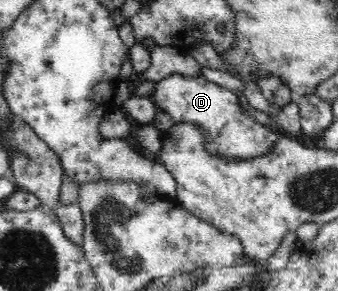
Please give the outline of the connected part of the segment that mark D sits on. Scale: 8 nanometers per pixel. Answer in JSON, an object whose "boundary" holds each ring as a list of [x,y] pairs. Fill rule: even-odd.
{"boundary":[[[201,72],[195,78],[170,74],[169,77],[156,82],[154,93],[151,94],[153,103],[159,111],[169,114],[174,125],[179,122],[191,122],[200,126],[206,134],[206,149],[209,153],[223,155],[229,159],[255,158],[273,149],[283,133],[249,117],[243,112],[238,97],[229,89],[207,80]]]}

